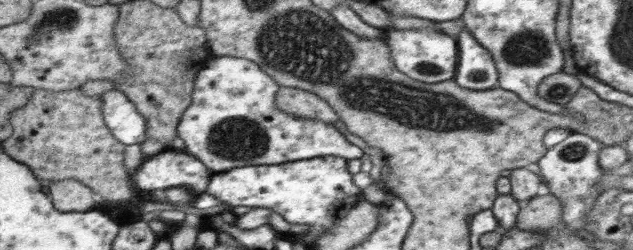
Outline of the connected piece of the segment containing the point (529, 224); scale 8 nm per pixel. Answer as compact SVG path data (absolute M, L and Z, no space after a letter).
M551 193L531 197L518 208L515 219L517 229L538 234L562 224L562 203Z

